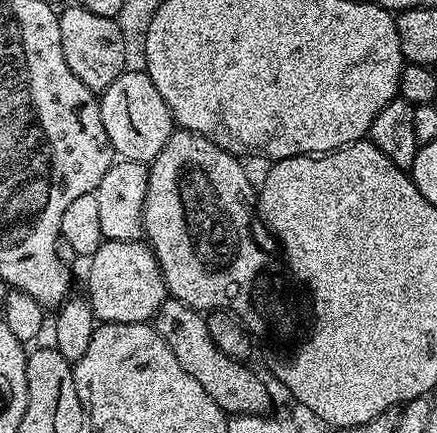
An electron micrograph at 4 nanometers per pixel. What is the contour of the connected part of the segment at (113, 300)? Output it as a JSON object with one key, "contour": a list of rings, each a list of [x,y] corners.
{"contour":[[[105,239],[88,267],[86,298],[100,323],[146,323],[155,320],[156,310],[169,298],[156,255],[147,242]]]}

